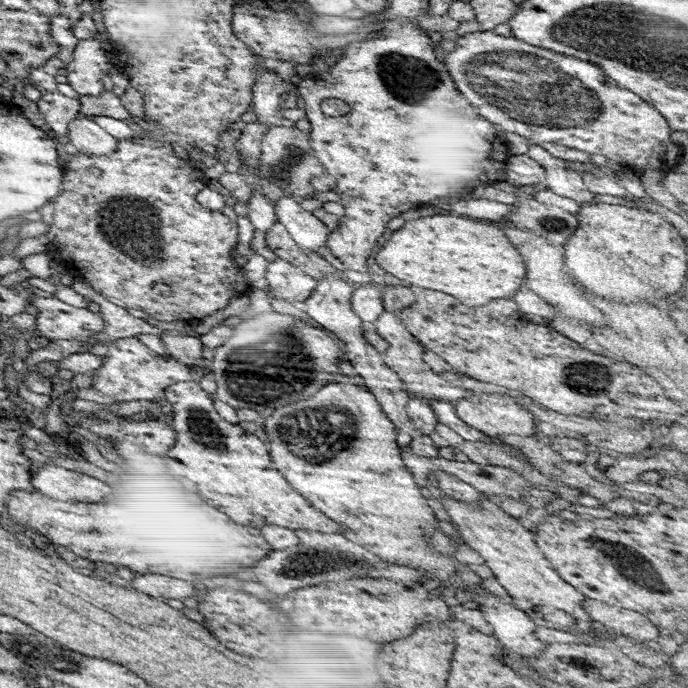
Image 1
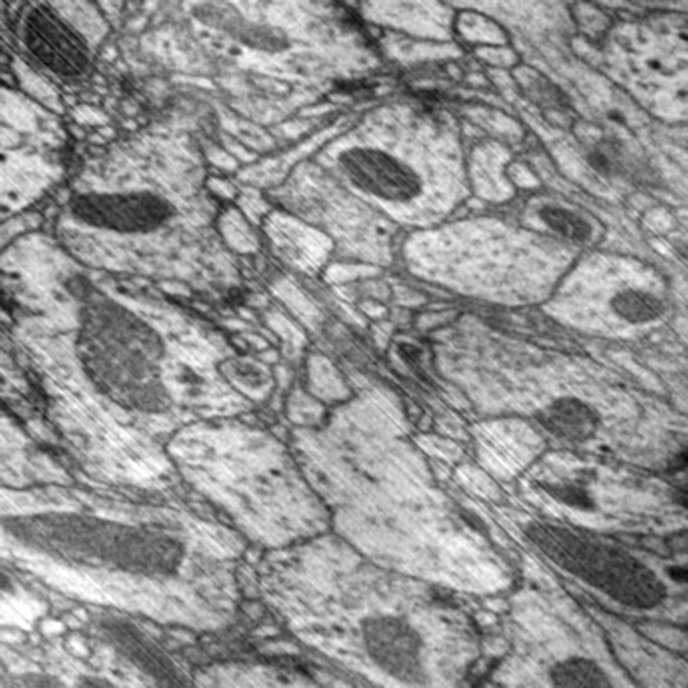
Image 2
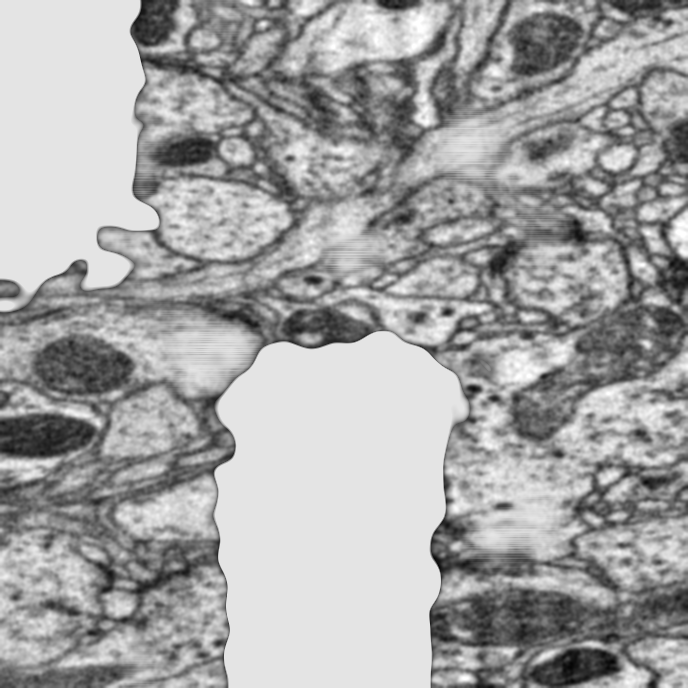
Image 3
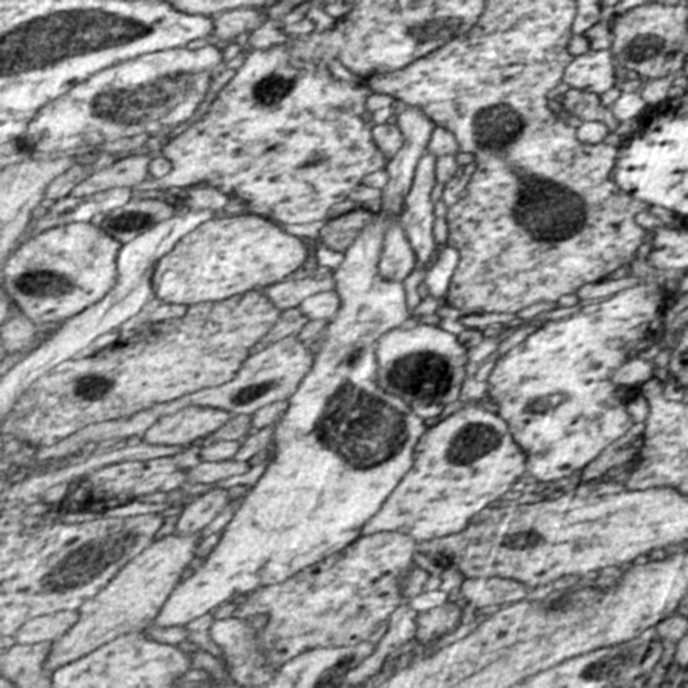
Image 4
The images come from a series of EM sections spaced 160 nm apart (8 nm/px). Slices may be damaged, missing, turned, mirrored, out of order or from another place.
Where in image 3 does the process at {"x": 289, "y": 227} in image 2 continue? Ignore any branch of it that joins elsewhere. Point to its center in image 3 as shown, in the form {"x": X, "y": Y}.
{"x": 455, "y": 234}

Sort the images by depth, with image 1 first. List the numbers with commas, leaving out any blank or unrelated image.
1, 4, 2, 3

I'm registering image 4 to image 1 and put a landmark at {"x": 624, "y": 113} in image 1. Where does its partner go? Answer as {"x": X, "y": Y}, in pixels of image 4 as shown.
{"x": 63, "y": 113}

